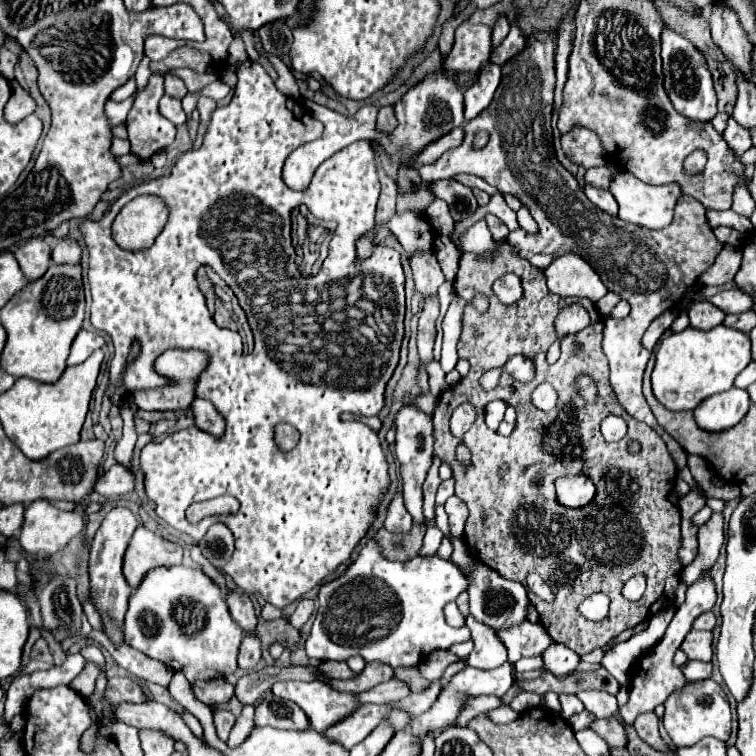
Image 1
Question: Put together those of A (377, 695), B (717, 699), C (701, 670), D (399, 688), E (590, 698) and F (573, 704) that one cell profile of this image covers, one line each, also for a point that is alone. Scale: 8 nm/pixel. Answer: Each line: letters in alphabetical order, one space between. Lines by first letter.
A D
B
C
E
F

